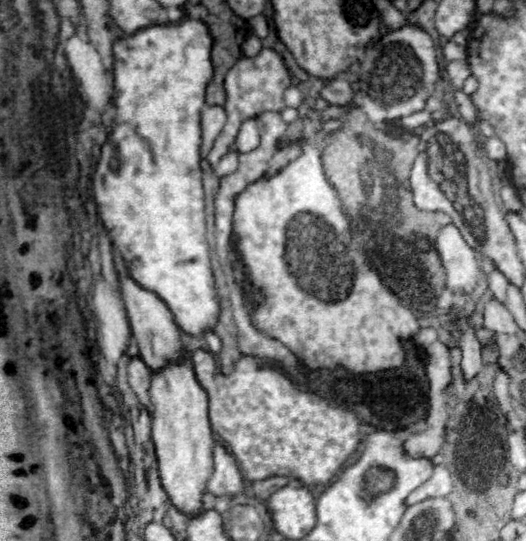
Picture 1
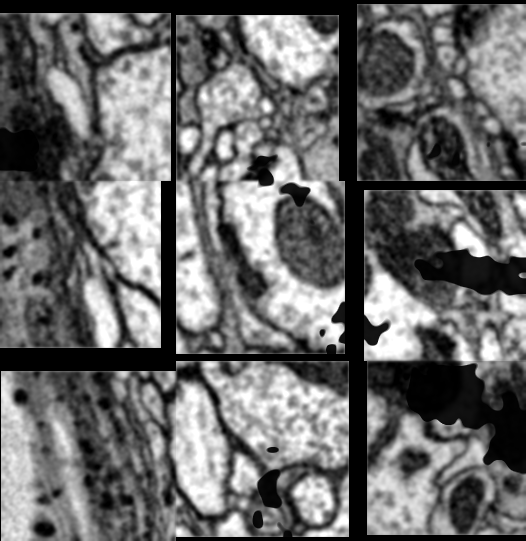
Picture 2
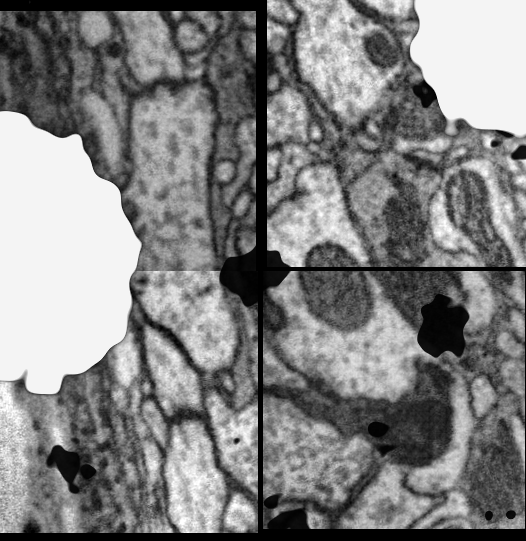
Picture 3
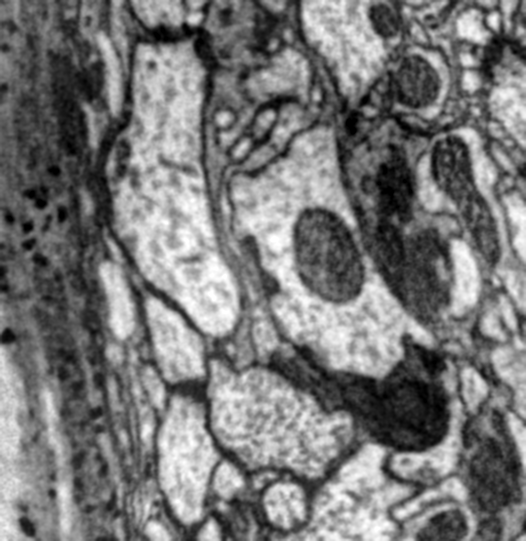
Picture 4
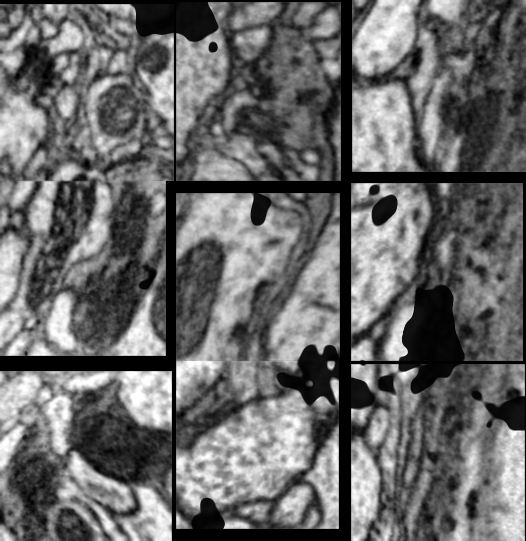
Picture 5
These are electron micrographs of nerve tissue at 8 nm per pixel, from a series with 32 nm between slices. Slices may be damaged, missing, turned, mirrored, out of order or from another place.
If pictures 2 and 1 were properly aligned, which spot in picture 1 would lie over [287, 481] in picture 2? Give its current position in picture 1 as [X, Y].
[268, 489]

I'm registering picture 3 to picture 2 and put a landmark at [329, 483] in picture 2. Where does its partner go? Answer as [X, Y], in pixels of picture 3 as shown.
[326, 522]

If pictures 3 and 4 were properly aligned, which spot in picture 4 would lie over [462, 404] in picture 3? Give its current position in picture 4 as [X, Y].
[454, 391]

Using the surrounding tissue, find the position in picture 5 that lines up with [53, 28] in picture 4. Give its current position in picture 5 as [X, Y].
[500, 67]

